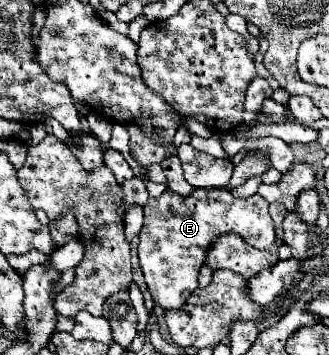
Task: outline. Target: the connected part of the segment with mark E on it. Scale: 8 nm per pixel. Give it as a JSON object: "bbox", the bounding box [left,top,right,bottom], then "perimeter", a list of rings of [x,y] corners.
{"bbox":[138,189,276,311],"perimeter":[[[166,189],[158,199],[150,199],[144,207],[144,225],[138,235],[138,257],[154,303],[164,311],[182,309],[188,295],[198,287],[198,271],[214,237],[226,231],[236,231],[256,249],[270,249],[276,241],[276,231],[268,205],[258,193],[236,199],[226,189],[198,189],[186,199]]]}

